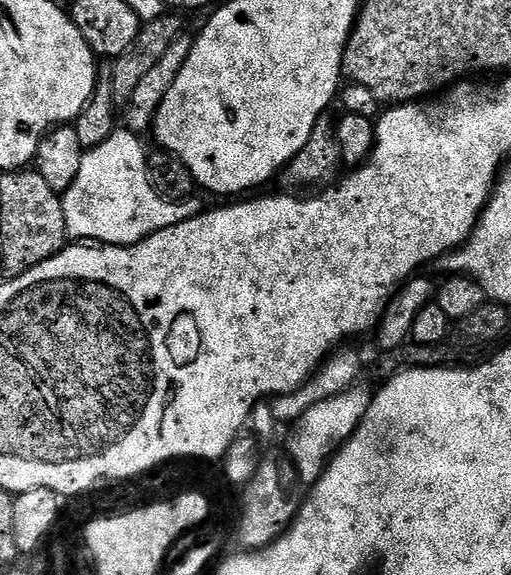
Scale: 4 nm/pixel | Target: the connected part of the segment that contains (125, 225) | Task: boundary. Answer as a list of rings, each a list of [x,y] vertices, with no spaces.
[[[119,127],[108,139],[100,142],[100,146],[91,148],[84,154],[84,162],[80,162],[80,174],[76,174],[76,182],[62,196],[64,218],[66,219],[67,237],[78,242],[97,242],[102,246],[129,246],[139,244],[152,234],[164,230],[168,226],[176,226],[180,222],[190,220],[204,211],[204,204],[198,198],[188,200],[165,200],[152,186],[148,171],[148,148],[142,145],[143,137],[137,132],[129,132],[126,127]]]

